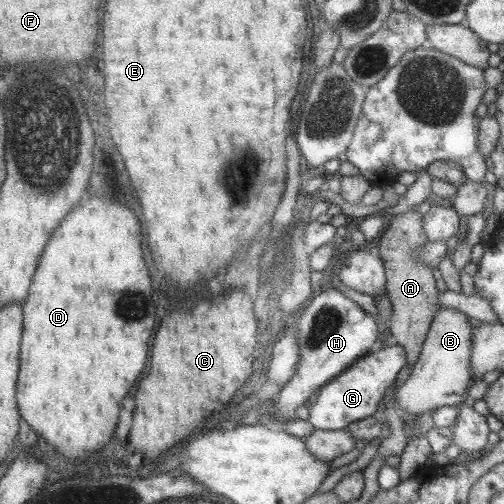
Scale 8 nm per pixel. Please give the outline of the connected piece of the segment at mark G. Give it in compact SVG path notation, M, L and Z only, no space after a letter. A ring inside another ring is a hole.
M393 343L367 352L332 381L318 388L319 392L313 406L307 405L307 422L313 429L342 430L350 423L371 417L377 410L379 401L385 396L385 390L395 381L399 370L405 366L406 360L404 349Z

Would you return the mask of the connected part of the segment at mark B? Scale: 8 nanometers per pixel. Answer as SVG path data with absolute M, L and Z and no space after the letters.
M437 307L425 335L419 357L407 380L393 395L395 408L419 416L441 406L459 406L464 403L465 388L473 379L469 372L471 357L472 327L467 315L460 310Z

